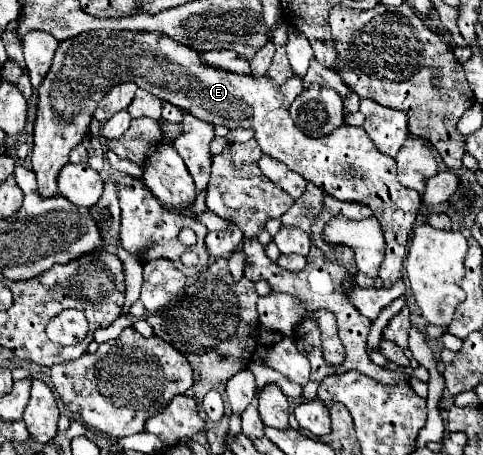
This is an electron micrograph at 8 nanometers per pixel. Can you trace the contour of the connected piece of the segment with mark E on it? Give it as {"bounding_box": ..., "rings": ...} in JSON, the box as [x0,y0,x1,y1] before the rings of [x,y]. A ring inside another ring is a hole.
{"bounding_box":[30,30,420,288],"rings":[[[94,30],[86,32],[82,36],[68,38],[58,44],[56,56],[52,62],[52,68],[48,70],[46,78],[42,80],[38,88],[38,112],[36,112],[36,124],[34,124],[34,148],[30,152],[32,160],[32,170],[36,174],[38,182],[38,192],[42,198],[52,198],[58,196],[56,188],[56,178],[58,172],[64,164],[68,164],[68,154],[72,148],[76,148],[84,134],[88,132],[88,124],[92,120],[92,112],[96,110],[98,102],[104,98],[104,94],[122,82],[134,82],[140,88],[148,90],[150,94],[158,96],[164,102],[174,104],[176,108],[186,108],[188,112],[194,112],[194,116],[202,120],[210,120],[212,124],[222,124],[226,128],[254,128],[256,130],[256,140],[262,148],[264,154],[270,158],[284,162],[290,170],[298,172],[312,184],[318,184],[318,188],[326,188],[326,194],[344,200],[344,202],[358,202],[368,206],[374,216],[378,218],[384,238],[386,238],[386,258],[380,268],[380,278],[384,282],[384,288],[390,288],[402,278],[402,262],[406,256],[406,246],[408,246],[408,232],[412,230],[412,224],[418,216],[420,208],[420,194],[416,190],[410,190],[402,186],[396,178],[396,160],[378,152],[378,148],[372,144],[368,134],[362,128],[356,126],[342,126],[336,128],[330,136],[324,138],[308,138],[302,134],[292,118],[290,118],[290,104],[294,98],[302,92],[302,78],[292,76],[286,80],[286,84],[276,84],[274,80],[262,78],[254,80],[252,76],[240,76],[232,72],[222,72],[218,68],[208,68],[198,60],[198,54],[186,46],[180,46],[178,42],[170,40],[168,36],[162,34],[146,34],[146,32],[118,32],[118,30]]]}

